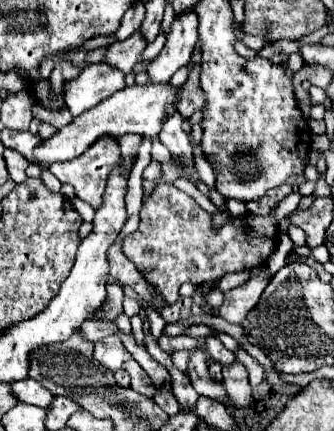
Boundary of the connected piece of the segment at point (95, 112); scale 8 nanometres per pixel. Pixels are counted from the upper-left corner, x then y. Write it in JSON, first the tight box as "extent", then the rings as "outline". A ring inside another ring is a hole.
{"extent":[33,83,183,169],"outline":[[[147,83],[147,85],[125,87],[113,93],[113,97],[107,97],[105,101],[101,101],[101,105],[95,105],[93,109],[85,111],[81,117],[73,117],[69,125],[55,131],[49,139],[43,139],[41,145],[33,149],[33,161],[39,167],[49,169],[55,161],[69,161],[79,157],[101,135],[119,137],[125,133],[139,133],[143,137],[157,137],[161,131],[161,121],[167,113],[167,107],[177,105],[177,101],[181,99],[181,93],[183,93],[183,85],[173,87],[171,83],[165,83],[165,85]]]}

